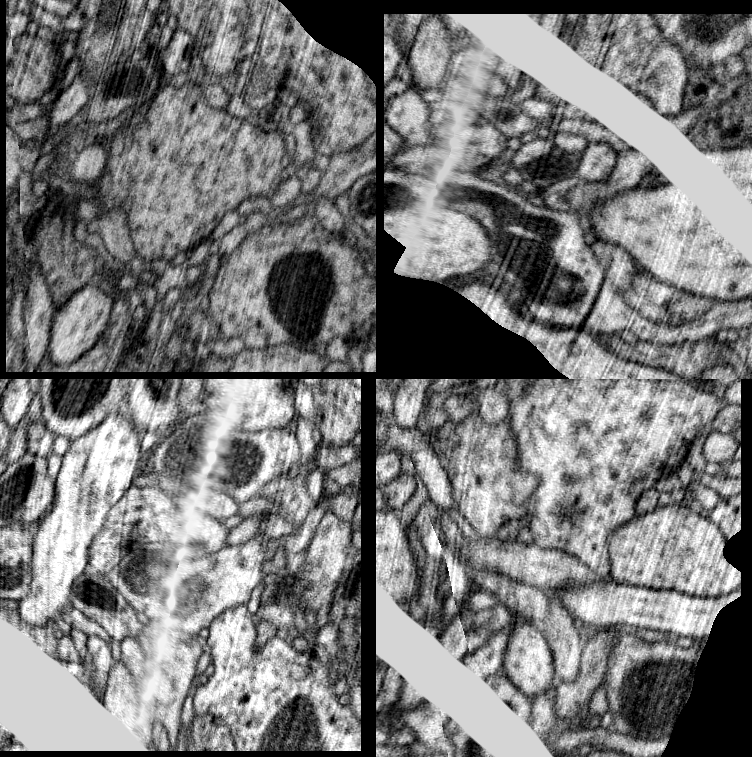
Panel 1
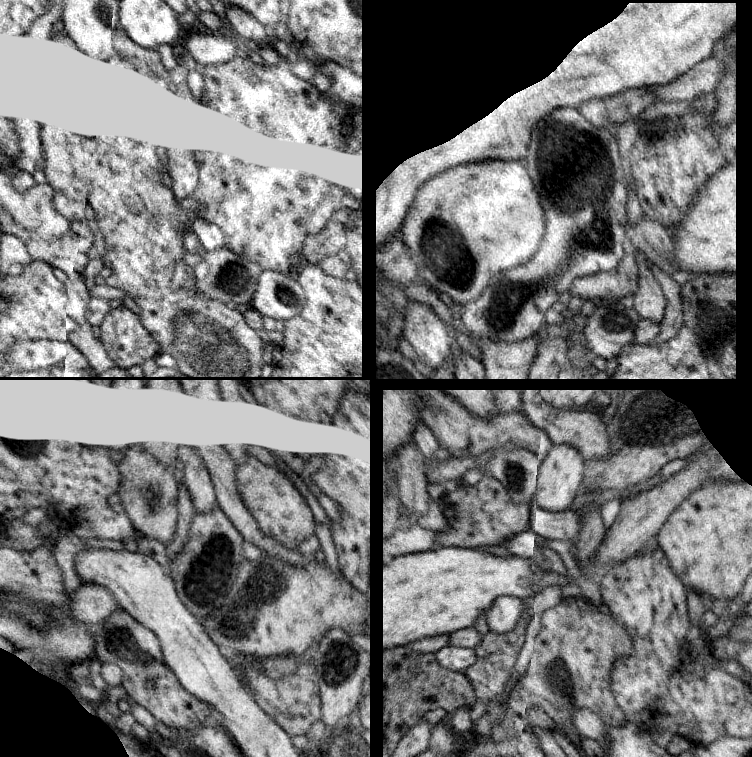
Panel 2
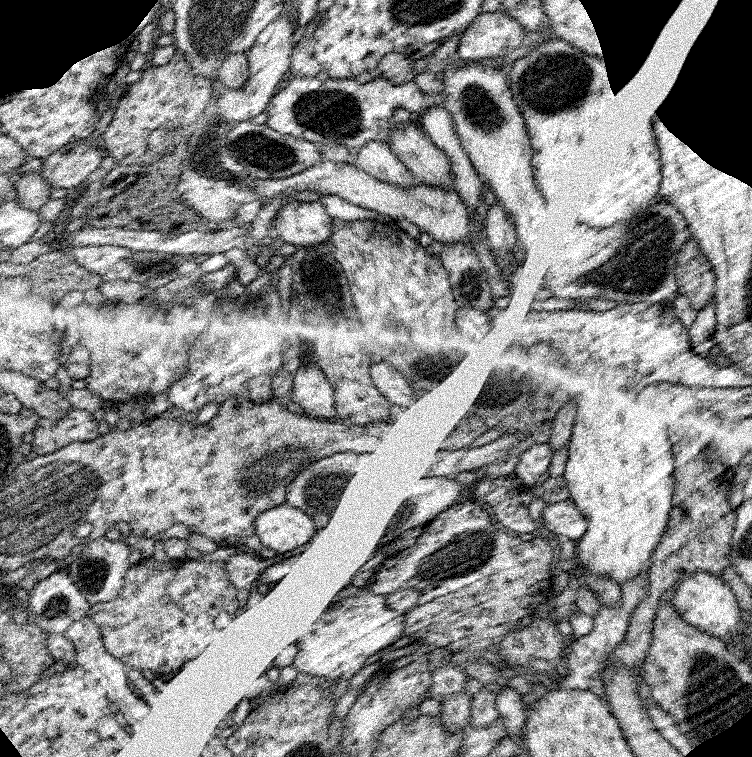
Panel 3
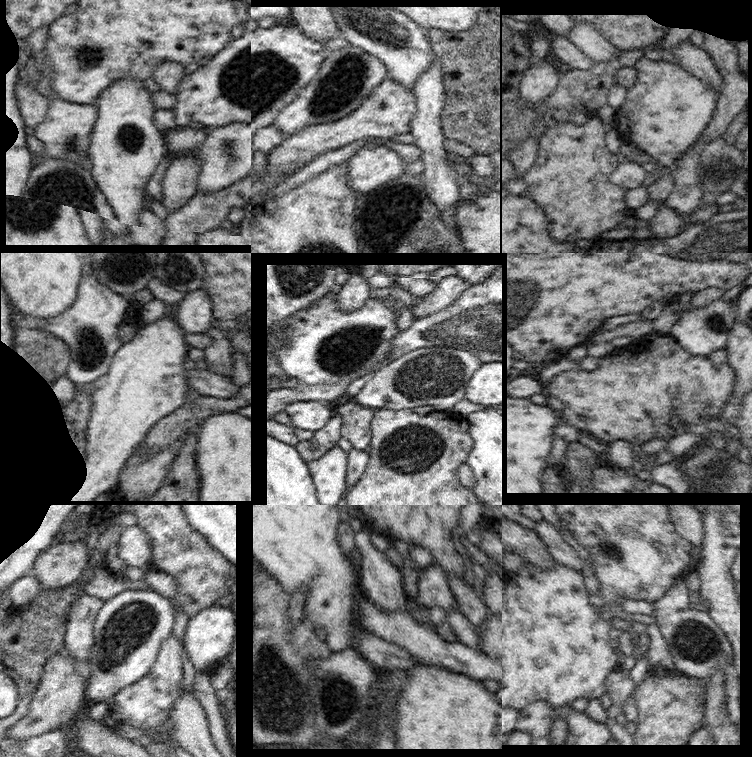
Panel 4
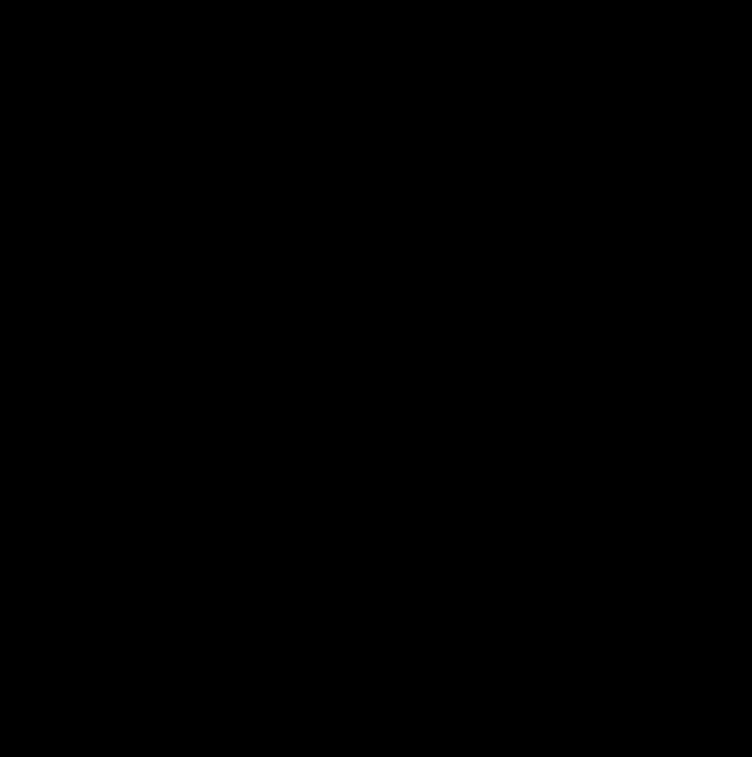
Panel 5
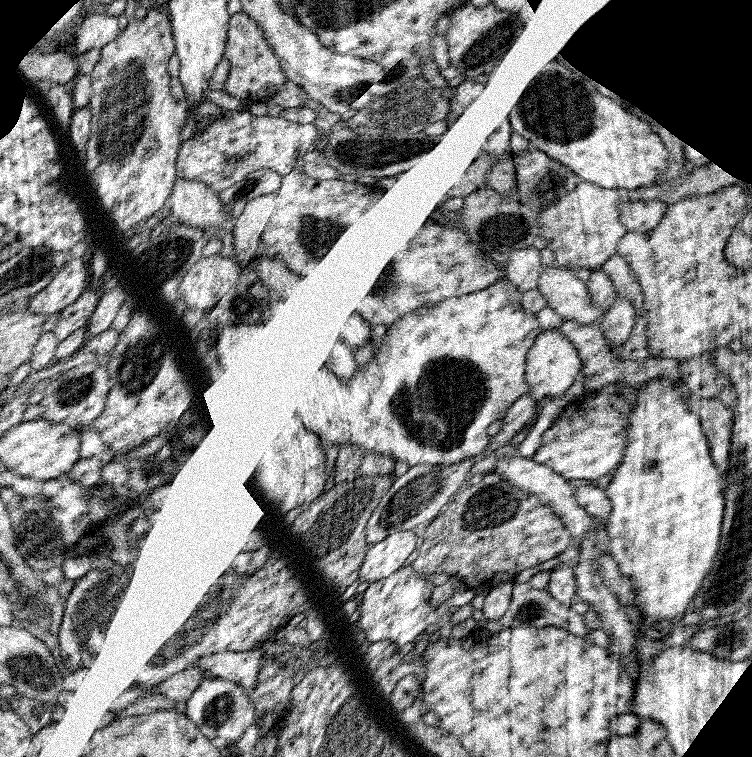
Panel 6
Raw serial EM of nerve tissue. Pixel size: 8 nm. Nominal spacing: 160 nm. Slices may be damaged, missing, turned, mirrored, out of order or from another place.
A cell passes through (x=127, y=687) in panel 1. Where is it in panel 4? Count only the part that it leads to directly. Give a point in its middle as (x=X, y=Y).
(x=179, y=184)

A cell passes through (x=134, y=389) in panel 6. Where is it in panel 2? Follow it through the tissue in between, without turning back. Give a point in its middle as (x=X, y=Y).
(x=35, y=305)

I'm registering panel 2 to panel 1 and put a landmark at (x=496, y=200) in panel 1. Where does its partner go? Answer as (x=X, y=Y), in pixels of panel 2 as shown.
(x=552, y=281)

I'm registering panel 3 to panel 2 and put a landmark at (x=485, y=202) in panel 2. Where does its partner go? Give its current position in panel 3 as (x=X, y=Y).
(x=585, y=121)

